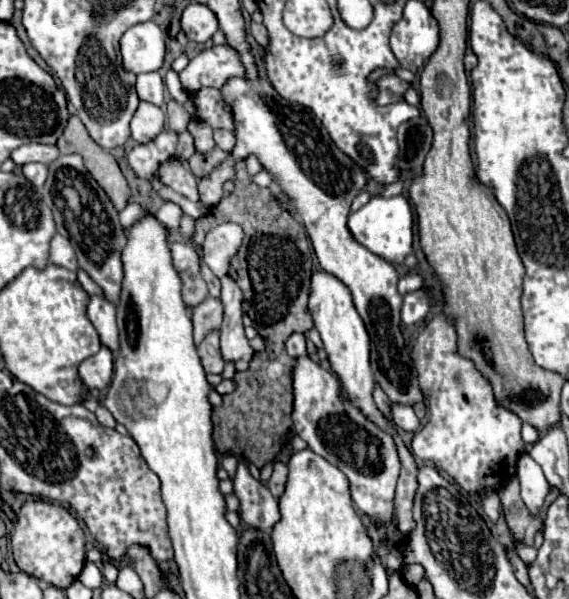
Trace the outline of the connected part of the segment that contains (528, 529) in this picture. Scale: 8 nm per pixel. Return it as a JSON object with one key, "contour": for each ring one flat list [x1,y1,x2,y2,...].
{"contour":[[509,479,509,483,499,489,499,499,503,505,505,521,509,525,509,531,511,531,511,537,515,543,533,547,533,535,543,527,545,509,541,511,539,517,531,517,525,503,519,497,519,485,513,481,515,479]]}

